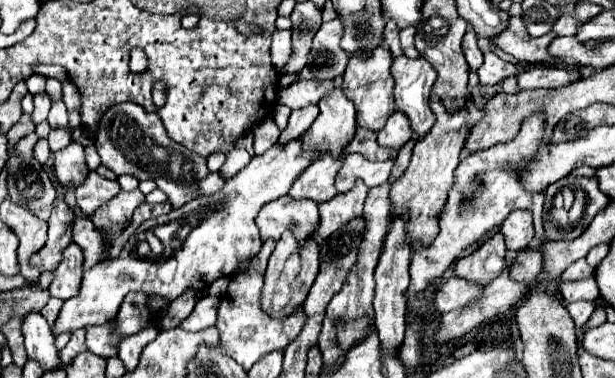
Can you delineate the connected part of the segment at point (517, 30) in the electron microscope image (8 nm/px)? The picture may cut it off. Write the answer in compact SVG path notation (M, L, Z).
M511 17L509 19L509 27L493 39L493 43L503 49L505 53L513 55L517 61L527 61L527 63L547 63L551 59L555 59L547 47L551 43L551 39L555 39L555 33L547 33L543 37L533 39L531 35L527 35L527 29L523 27L523 19L521 17Z

